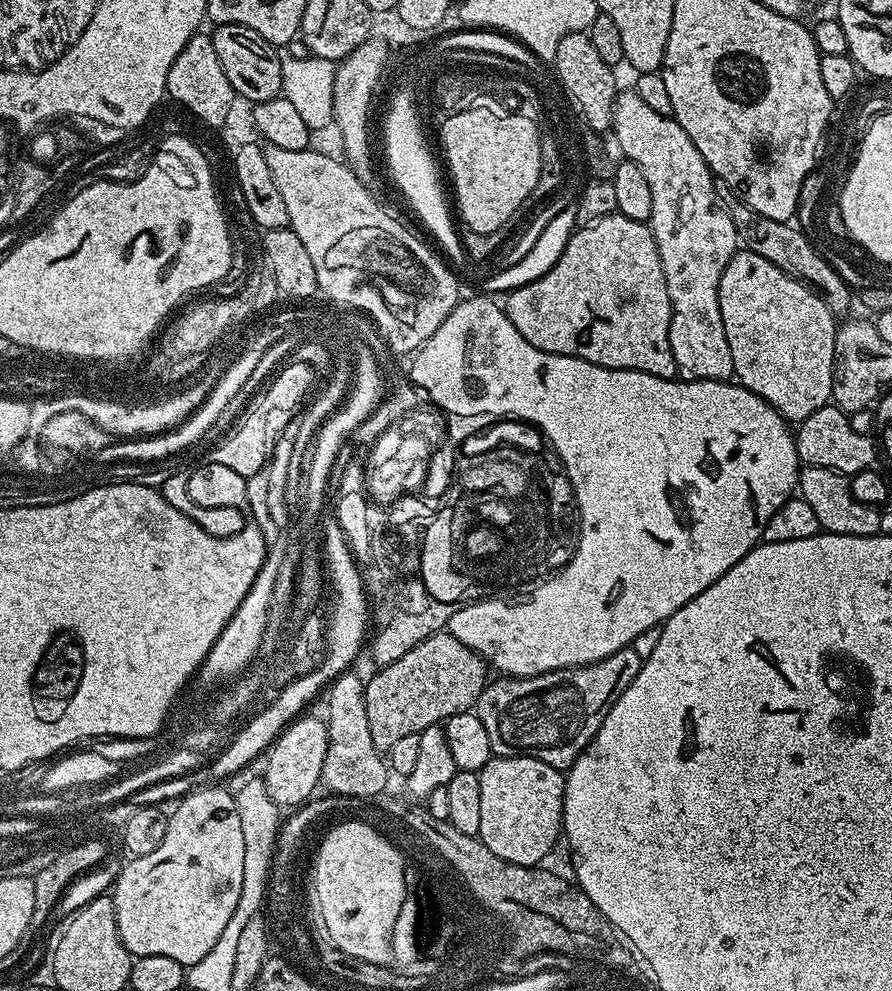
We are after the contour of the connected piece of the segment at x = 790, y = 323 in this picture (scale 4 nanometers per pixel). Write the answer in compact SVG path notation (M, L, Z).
M738 250L732 255L726 270L722 274L722 282L718 286L718 306L722 310L722 326L726 330L726 342L730 342L730 358L734 362L734 376L739 383L754 394L758 394L770 406L774 406L774 410L778 410L778 414L789 422L799 422L810 418L810 414L814 414L814 410L823 408L825 404L832 400L832 383L834 382L834 370L836 369L836 329L838 320L818 293L813 292L801 280L790 278L785 272L778 270L778 266L774 266L774 262L766 262L766 258L762 258L762 254Z

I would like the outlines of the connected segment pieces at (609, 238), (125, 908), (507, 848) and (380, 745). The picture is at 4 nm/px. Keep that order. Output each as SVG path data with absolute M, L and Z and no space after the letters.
M613 214L585 228L577 227L576 231L572 233L570 242L566 242L566 250L562 250L562 258L558 258L558 262L554 262L554 266L550 266L550 270L546 274L542 274L542 278L534 278L534 282L507 293L505 300L508 301L503 301L502 307L507 312L510 322L514 322L514 330L518 330L518 334L522 334L522 338L526 338L526 342L530 342L530 346L534 346L538 350L559 356L577 356L594 366L603 368L645 372L663 380L671 380L677 375L674 350L670 350L670 318L672 317L670 290L666 286L666 274L662 270L662 258L658 254L656 239L651 227L645 221Z
M224 786L208 787L212 788L197 787L173 807L177 807L176 809L171 809L168 825L166 826L166 838L162 838L158 850L154 850L151 854L131 857L127 861L129 864L125 863L119 874L116 875L116 882L110 889L112 909L116 919L116 933L122 942L122 946L126 946L126 950L134 958L149 956L150 954L162 954L166 958L174 958L174 962L191 966L194 962L206 958L206 954L210 954L214 942L218 942L219 936L222 935L226 922L230 922L230 914L234 914L234 906L238 906L238 894L242 894L242 825L238 823L236 798L231 791L227 792Z
M497 756L481 766L480 788L481 812L480 835L481 840L491 854L504 859L508 863L530 867L539 865L552 852L556 843L561 843L564 831L564 778L565 773L559 768L550 766L538 758L529 756Z
M443 630L418 642L412 649L406 650L402 658L383 665L372 677L367 677L364 685L364 698L367 721L374 746L381 754L387 754L394 742L406 738L406 734L420 734L435 724L443 725L454 715L462 715L475 709L484 685L489 683L489 669L486 662L470 646L462 646L451 632Z

